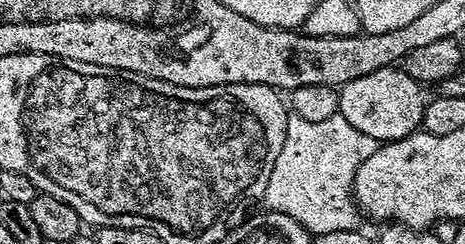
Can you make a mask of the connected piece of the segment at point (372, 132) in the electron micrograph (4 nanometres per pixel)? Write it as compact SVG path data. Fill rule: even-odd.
M398 65L386 66L369 76L357 76L339 90L339 113L365 136L373 136L376 143L396 142L416 133L423 125L424 87Z

